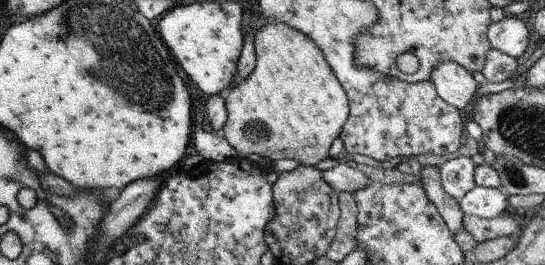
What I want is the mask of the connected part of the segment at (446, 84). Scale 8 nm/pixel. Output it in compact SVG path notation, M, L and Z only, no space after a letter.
M455 61L438 62L431 71L430 80L437 94L459 110L473 100L479 87L473 75Z

